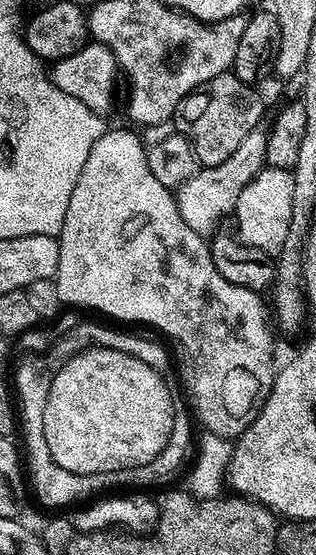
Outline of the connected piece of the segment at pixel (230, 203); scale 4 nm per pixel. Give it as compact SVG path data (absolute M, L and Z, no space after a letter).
M260 130L251 132L246 134L242 146L238 146L238 150L234 150L234 154L226 158L226 162L209 168L201 167L194 174L194 178L190 178L182 187L175 189L176 205L190 230L194 230L199 236L211 237L221 227L220 219L223 216L231 217L235 213L238 194L242 194L246 182L250 182L258 175L260 169L265 167L265 158L265 133Z

